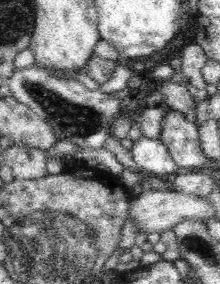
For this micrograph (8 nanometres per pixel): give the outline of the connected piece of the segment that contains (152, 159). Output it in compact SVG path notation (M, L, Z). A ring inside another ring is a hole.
M143 136L133 142L130 151L138 170L144 173L172 174L178 170L165 144L159 138L149 139Z

